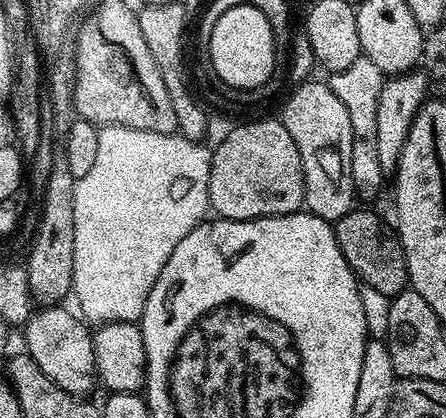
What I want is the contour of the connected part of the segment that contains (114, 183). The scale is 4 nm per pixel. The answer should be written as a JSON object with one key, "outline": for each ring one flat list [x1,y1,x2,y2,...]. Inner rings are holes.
{"outline":[[128,127,100,130,97,158,89,173,75,180,73,193,73,295,79,298,78,310,88,324,142,320,145,301,161,269,165,269,169,253,177,249,181,237,208,218,212,148,203,145,178,133,149,133]]}

